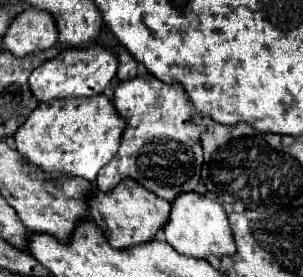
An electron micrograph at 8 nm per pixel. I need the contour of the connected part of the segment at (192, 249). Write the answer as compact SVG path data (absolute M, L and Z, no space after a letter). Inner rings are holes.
M185 192L175 198L171 204L171 218L163 230L165 242L171 244L179 254L193 258L223 258L237 252L233 232L227 222L227 214L223 206L211 198L205 198L197 192Z

